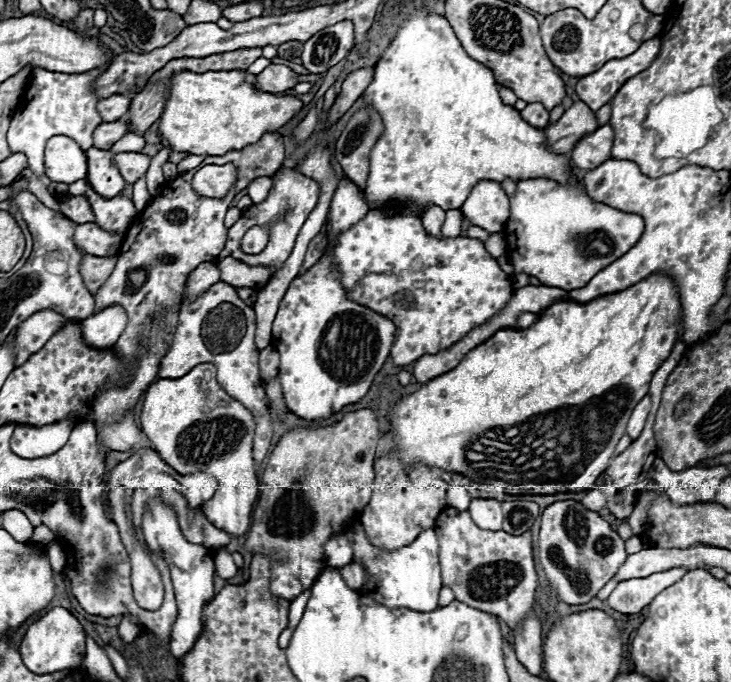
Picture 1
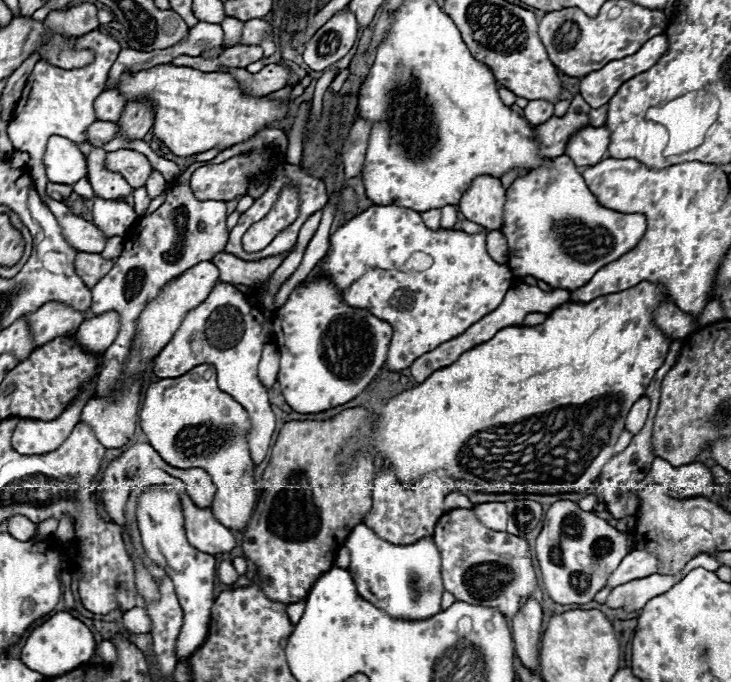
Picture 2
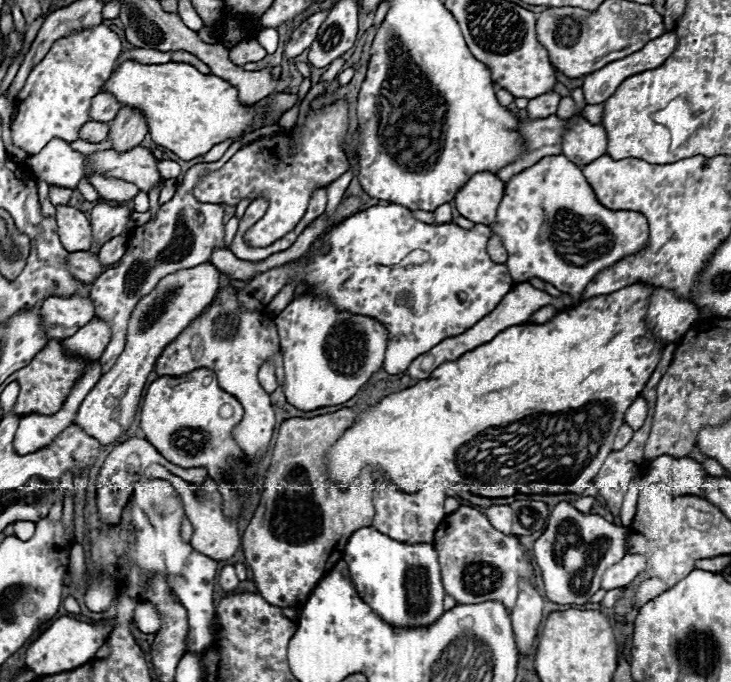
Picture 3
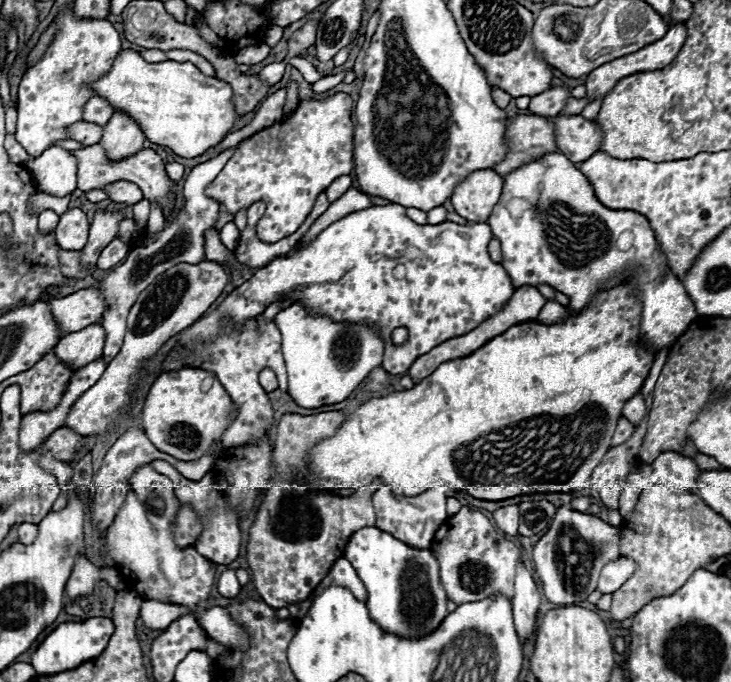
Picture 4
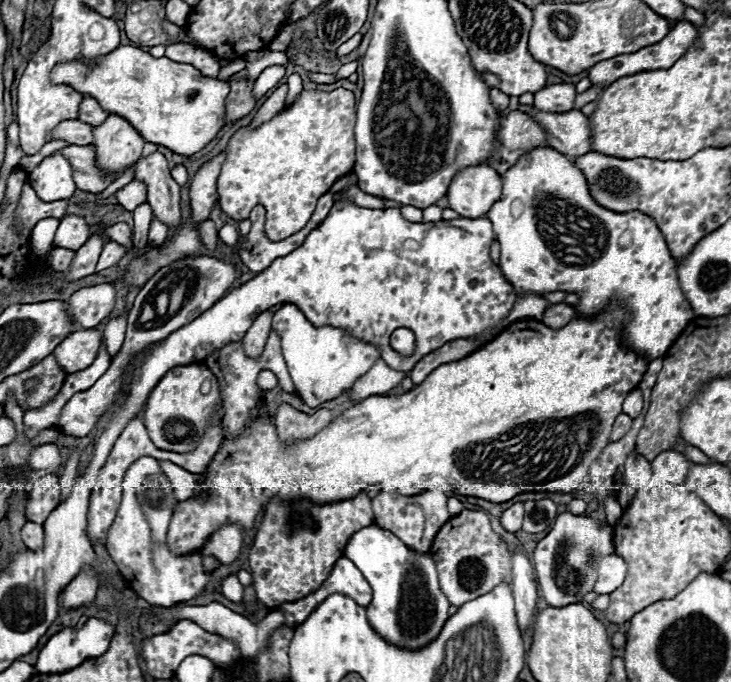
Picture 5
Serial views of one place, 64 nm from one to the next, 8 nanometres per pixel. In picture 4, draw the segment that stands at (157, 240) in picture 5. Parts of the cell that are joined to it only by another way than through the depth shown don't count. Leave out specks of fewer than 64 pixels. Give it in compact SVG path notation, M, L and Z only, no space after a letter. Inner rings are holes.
M152 202L152 206L150 206L150 218L148 218L148 230L150 232L160 232L162 224L164 224L162 210L160 210L160 206L156 202Z

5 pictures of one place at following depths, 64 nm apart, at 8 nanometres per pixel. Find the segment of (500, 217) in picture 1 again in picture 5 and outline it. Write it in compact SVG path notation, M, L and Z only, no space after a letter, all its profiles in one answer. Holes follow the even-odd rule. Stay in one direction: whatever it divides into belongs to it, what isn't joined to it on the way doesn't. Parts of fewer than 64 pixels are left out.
M470 166L458 172L456 178L452 180L448 190L448 202L450 202L450 208L464 218L484 218L492 208L492 204L500 200L500 194L502 194L502 178L498 172L494 172L494 168Z

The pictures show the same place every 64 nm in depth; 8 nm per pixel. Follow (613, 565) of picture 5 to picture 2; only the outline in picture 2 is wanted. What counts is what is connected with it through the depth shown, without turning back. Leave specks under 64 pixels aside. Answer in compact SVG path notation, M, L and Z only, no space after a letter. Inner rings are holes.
M634 550L612 572L606 586L614 588L618 584L626 584L626 580L636 580L638 576L650 576L650 574L658 572L658 564L660 564L660 560L656 558L656 554L646 552L646 550Z

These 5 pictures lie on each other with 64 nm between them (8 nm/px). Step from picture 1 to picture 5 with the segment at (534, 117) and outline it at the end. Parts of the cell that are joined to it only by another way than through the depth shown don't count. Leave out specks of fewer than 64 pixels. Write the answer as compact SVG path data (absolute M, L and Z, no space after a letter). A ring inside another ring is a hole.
M552 84L534 94L534 108L542 112L568 112L574 106L574 84Z

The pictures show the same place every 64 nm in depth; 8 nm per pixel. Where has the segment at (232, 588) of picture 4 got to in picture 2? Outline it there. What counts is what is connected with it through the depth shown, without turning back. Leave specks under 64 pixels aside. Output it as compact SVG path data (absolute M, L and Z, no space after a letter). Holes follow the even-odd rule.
M222 560L222 562L218 564L218 578L220 578L220 582L224 582L224 584L228 584L228 586L232 586L232 584L236 582L238 572L234 570L234 566L232 566L230 560Z

